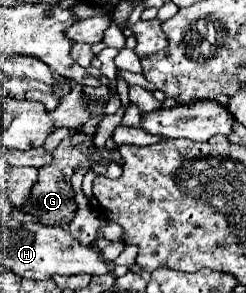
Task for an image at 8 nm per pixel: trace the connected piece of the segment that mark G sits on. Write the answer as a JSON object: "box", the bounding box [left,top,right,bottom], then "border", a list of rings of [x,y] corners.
{"box":[21,163,77,227],"border":[[[49,163],[39,167],[39,181],[21,205],[23,213],[31,213],[45,227],[67,227],[75,217],[77,203],[71,187],[73,167],[65,163]]]}

